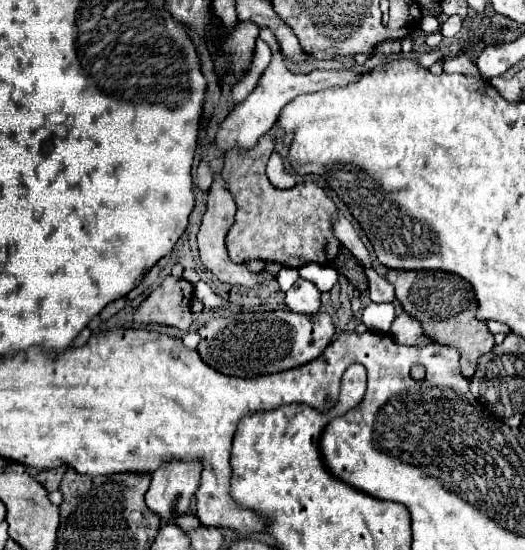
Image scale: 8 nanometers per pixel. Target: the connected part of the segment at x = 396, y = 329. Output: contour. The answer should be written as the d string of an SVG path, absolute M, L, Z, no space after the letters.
M407 313L399 315L389 331L391 337L395 337L397 343L401 345L413 345L413 347L422 347L429 343L429 337L423 333L423 328L419 321L415 321L413 317L409 317Z

